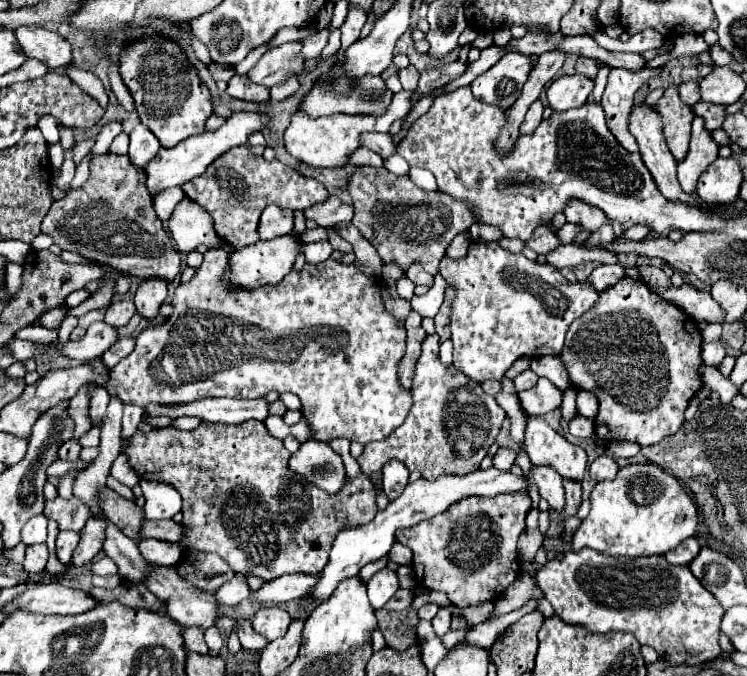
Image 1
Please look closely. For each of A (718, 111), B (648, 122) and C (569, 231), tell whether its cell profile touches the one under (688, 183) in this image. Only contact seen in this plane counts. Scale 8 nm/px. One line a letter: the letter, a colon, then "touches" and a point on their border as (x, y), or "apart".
A: touches (704, 122)
B: touches (679, 183)
C: apart

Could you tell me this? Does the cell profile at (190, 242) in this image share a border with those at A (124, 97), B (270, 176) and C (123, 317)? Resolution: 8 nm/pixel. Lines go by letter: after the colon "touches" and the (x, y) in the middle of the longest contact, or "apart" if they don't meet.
A: apart
B: touches (208, 213)
C: apart

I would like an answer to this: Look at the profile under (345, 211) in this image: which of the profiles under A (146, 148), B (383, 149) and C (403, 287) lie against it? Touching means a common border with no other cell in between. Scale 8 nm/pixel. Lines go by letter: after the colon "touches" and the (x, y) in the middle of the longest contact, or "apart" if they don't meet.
A: apart
B: apart
C: apart

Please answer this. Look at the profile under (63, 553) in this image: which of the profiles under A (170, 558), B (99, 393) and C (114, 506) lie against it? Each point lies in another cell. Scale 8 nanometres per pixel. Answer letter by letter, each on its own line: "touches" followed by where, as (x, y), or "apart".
A: apart
B: apart
C: apart

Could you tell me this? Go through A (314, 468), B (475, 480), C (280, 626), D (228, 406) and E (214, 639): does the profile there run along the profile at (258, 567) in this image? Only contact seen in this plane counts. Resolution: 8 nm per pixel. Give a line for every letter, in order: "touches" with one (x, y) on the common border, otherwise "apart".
A: touches (313, 483)
B: touches (342, 530)
C: apart
D: touches (233, 423)
E: apart

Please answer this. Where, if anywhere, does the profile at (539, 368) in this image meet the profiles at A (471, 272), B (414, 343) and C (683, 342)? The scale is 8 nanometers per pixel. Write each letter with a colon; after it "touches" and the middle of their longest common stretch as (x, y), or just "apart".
A: touches (546, 355)
B: apart
C: touches (566, 371)

